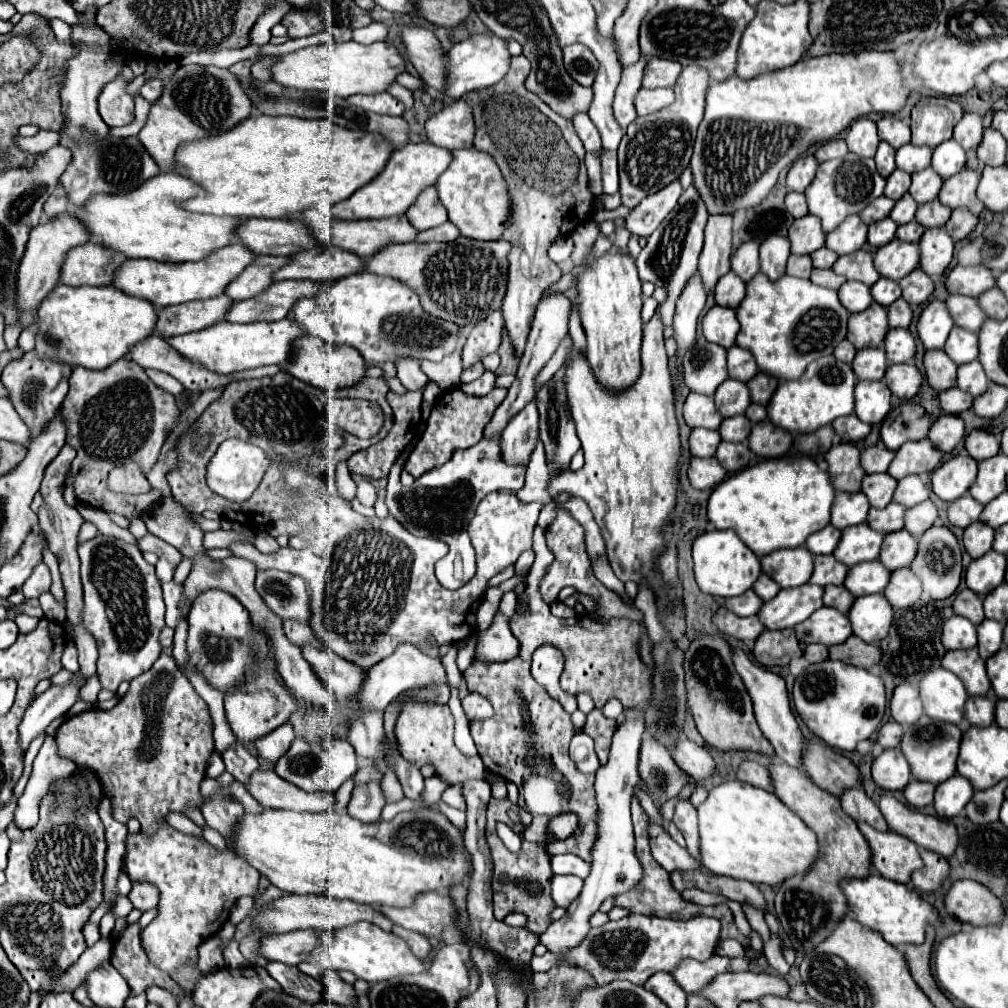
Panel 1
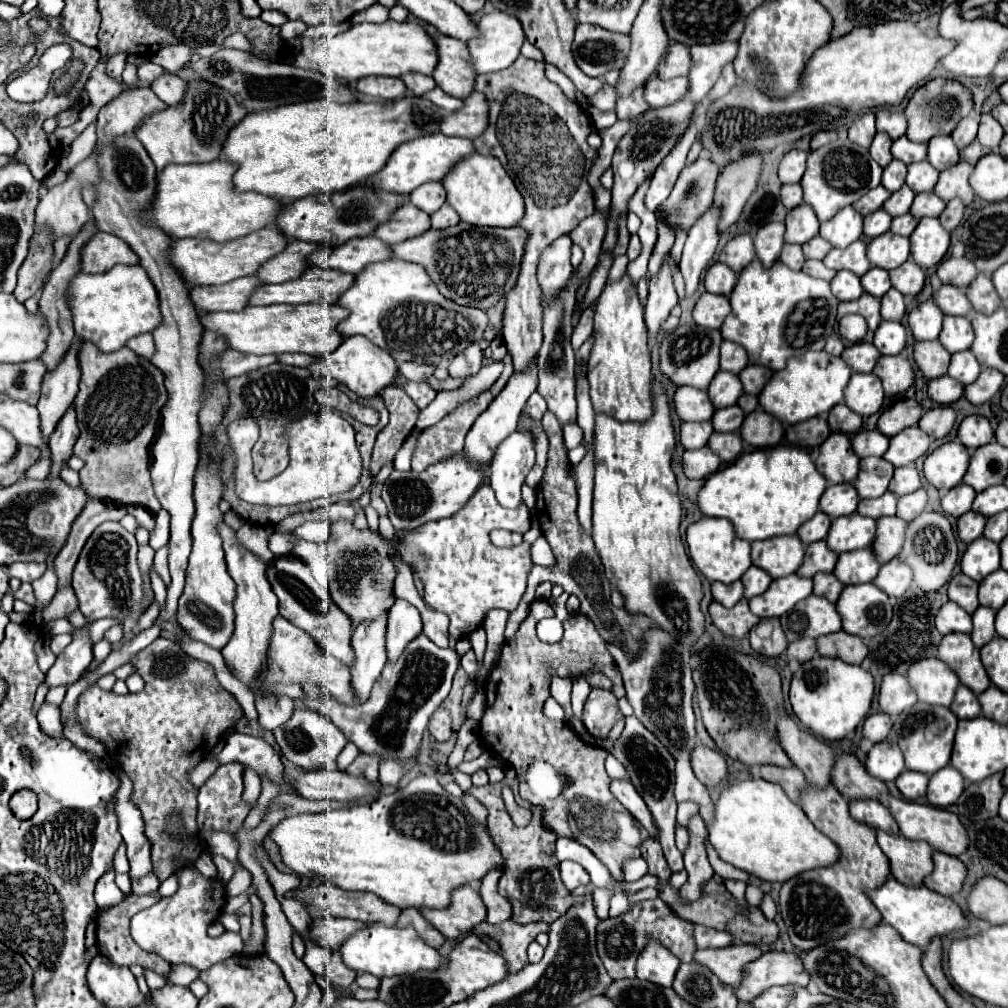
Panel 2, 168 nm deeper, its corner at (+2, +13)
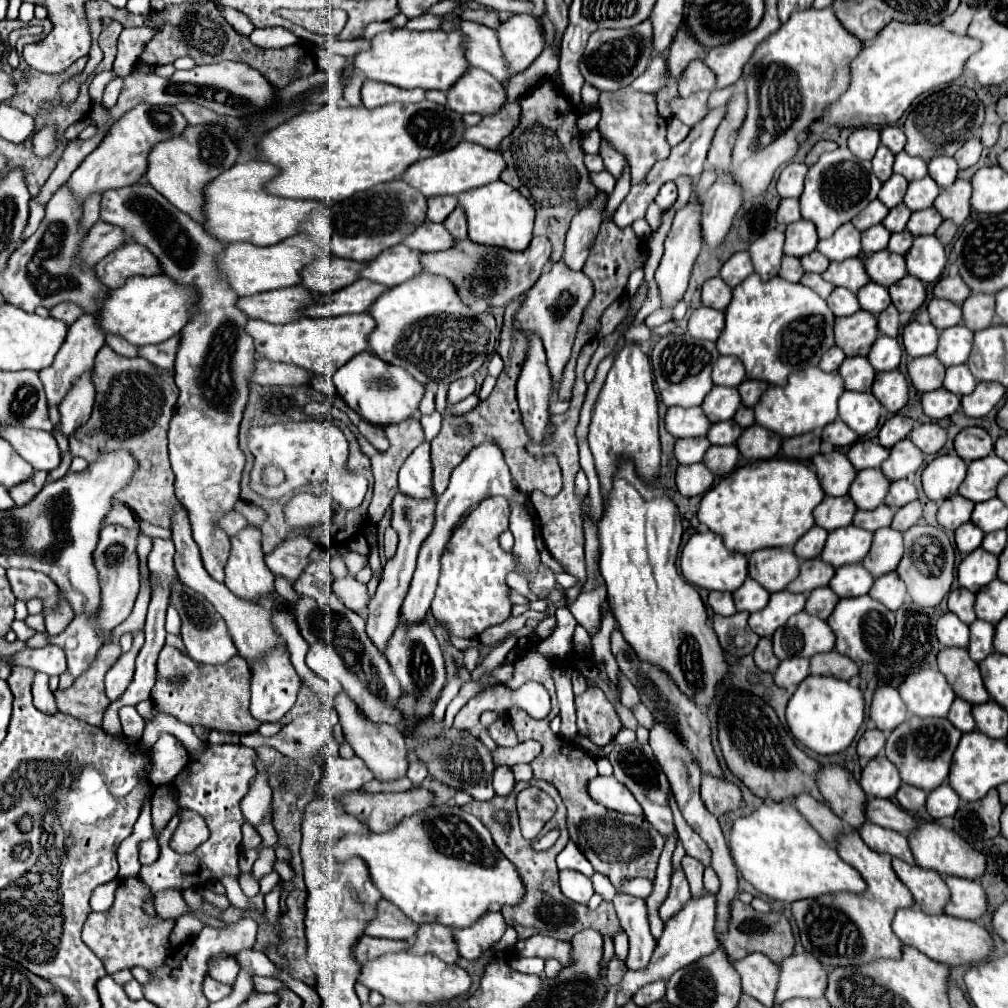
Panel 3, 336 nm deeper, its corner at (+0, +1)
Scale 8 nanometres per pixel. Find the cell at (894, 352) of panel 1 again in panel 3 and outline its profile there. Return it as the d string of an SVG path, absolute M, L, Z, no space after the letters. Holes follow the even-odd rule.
M880 334L876 344L872 344L872 348L870 348L868 362L872 364L872 368L876 372L888 372L900 364L900 356L902 356L900 344L894 338Z

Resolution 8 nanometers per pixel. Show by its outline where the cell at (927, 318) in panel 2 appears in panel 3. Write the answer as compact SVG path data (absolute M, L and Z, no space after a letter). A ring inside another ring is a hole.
M912 320L904 328L902 344L904 344L904 350L910 358L920 358L920 356L934 354L936 346L938 346L938 330L930 322L922 324L918 320Z

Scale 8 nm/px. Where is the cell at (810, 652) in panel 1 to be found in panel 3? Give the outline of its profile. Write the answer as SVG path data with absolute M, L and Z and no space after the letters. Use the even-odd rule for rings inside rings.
M788 658L784 662L780 662L778 670L774 672L774 682L780 688L788 688L788 686L798 686L806 676L808 676L808 658Z

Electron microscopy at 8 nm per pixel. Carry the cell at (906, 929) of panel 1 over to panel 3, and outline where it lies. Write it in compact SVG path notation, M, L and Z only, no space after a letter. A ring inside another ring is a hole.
M918 906L896 912L892 928L894 928L896 936L906 946L912 946L912 948L920 950L922 954L930 956L932 960L944 962L948 966L960 966L960 964L974 966L974 964L980 964L994 950L994 940L992 940L990 932L984 926L980 926L978 922L956 920L956 918L948 916L948 914L930 916L930 914L924 914Z

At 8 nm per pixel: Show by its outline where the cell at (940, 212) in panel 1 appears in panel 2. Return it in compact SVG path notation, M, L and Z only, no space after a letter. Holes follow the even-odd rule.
M922 192L922 194L916 194L914 198L914 204L910 208L910 214L914 218L924 218L924 216L940 216L942 210L946 208L946 202L942 202L934 192Z

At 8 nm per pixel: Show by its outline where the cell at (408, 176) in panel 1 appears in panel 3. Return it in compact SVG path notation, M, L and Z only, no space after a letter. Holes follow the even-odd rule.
M460 142L456 148L448 150L448 152L442 152L434 158L424 158L424 160L418 160L416 164L412 164L406 172L404 172L404 180L408 184L412 184L414 188L418 188L426 198L430 196L440 196L440 194L462 194L466 190L474 190L474 188L480 188L480 186L486 186L490 182L496 182L500 180L500 174L502 170L506 168L506 162L502 158L500 152L496 150L488 150L480 144L474 144L474 142Z

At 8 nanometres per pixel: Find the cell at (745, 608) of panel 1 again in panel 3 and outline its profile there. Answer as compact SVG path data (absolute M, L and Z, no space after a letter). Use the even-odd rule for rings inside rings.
M710 592L708 594L708 604L720 616L732 616L732 614L736 614L734 600L732 600L730 592Z

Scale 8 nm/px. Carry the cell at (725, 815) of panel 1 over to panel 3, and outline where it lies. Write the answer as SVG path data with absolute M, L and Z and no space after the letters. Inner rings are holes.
M764 802L754 814L734 822L730 834L732 858L742 876L764 896L796 902L836 892L866 892L862 876L846 864L792 802Z

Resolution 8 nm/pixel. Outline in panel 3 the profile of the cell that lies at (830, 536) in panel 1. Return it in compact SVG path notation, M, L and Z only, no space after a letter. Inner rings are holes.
M812 526L794 546L796 550L796 556L798 560L808 560L808 558L818 558L822 548L824 548L824 542L826 542L826 536L828 532L820 526Z

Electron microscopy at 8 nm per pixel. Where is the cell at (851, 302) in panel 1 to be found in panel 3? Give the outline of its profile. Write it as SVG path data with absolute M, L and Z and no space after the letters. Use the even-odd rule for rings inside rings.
M834 288L832 294L826 298L826 302L828 308L834 312L834 316L850 316L860 310L856 294L848 292L848 288Z

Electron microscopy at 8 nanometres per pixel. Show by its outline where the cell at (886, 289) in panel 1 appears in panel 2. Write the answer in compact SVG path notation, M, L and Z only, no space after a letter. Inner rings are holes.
M872 268L862 276L862 288L868 294L882 296L890 286L892 286L890 284L890 274L886 270L882 270L882 268Z

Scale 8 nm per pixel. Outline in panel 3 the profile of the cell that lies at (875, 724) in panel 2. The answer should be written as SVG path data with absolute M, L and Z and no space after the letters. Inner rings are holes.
M872 728L872 730L866 730L864 736L858 740L858 756L864 756L864 758L874 758L882 748L884 748L884 732Z

